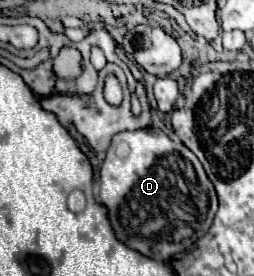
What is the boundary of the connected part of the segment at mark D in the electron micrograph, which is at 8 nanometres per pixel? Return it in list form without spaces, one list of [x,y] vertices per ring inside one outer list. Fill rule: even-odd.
[[[158,128],[124,130],[112,138],[100,166],[100,202],[108,210],[108,220],[116,238],[152,260],[170,260],[174,254],[192,248],[198,238],[206,234],[218,210],[216,190],[200,160],[182,142],[172,142]]]

